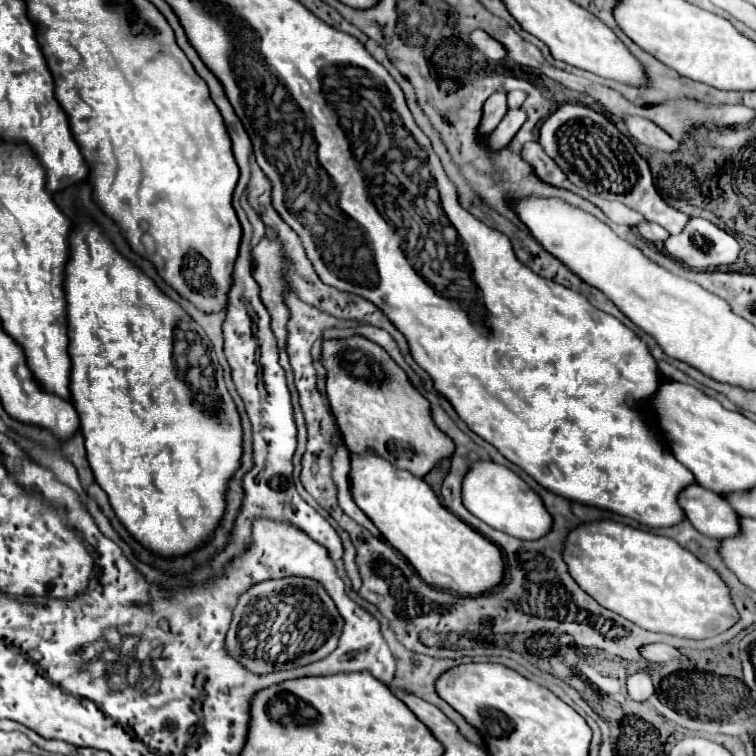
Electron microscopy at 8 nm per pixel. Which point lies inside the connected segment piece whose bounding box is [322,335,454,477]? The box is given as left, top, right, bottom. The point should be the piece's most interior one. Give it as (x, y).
(374, 405)

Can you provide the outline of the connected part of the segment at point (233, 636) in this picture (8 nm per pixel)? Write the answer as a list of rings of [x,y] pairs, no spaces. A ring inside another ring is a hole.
[[[294,575],[286,579],[266,579],[254,583],[254,587],[238,599],[226,647],[248,671],[266,675],[270,671],[284,671],[292,669],[292,665],[306,665],[324,659],[338,647],[342,627],[344,619],[338,615],[338,609],[322,583]]]

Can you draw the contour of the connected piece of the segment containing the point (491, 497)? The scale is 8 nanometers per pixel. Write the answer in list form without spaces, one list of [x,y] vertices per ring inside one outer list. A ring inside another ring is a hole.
[[[478,459],[470,463],[470,469],[462,479],[462,501],[464,507],[468,507],[478,519],[488,523],[490,527],[524,541],[540,539],[552,527],[550,513],[542,505],[542,499],[512,469],[488,459]]]

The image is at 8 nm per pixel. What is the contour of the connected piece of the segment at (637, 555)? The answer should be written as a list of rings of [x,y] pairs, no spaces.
[[[600,519],[582,523],[572,529],[566,537],[562,557],[568,565],[570,575],[576,579],[582,591],[586,591],[602,607],[622,615],[624,619],[640,625],[642,629],[678,635],[686,639],[708,639],[726,631],[738,619],[738,613],[730,599],[730,589],[724,585],[718,573],[700,559],[696,559],[684,547],[678,547],[678,543],[668,537],[640,531],[612,519]]]

